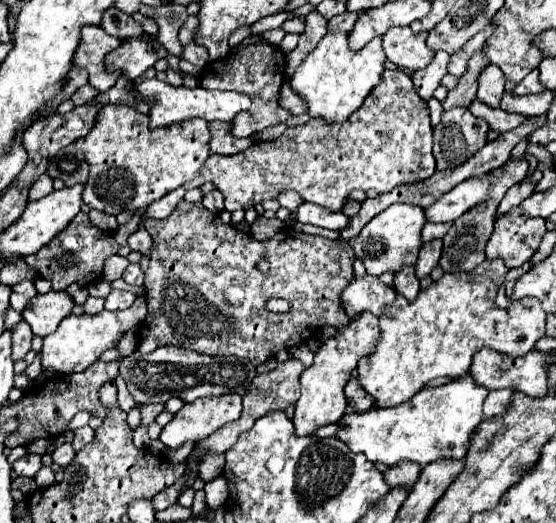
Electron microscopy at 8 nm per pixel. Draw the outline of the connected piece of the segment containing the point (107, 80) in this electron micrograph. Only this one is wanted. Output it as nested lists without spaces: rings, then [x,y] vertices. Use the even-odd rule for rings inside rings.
[[[84,27],[82,41],[74,55],[74,65],[90,73],[90,85],[94,89],[108,91],[122,73],[106,73],[104,57],[120,45],[120,39],[108,35],[102,27]]]

